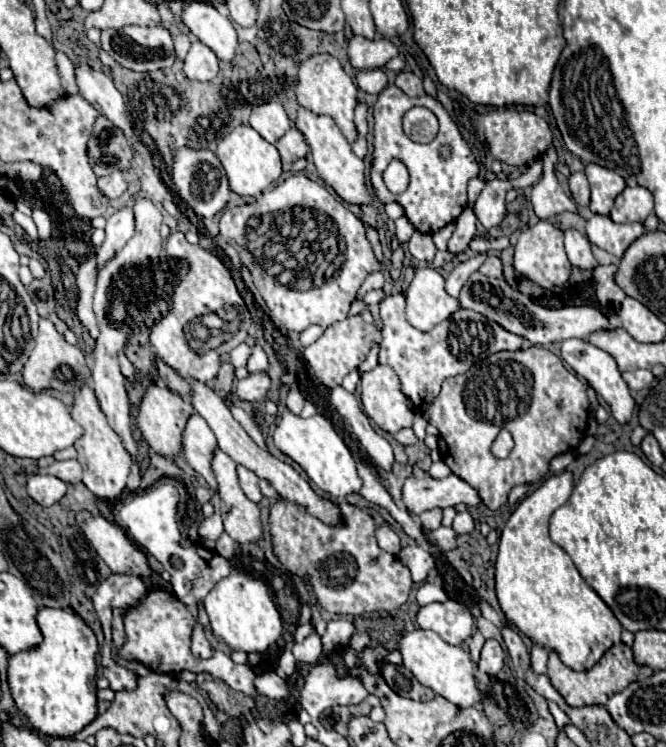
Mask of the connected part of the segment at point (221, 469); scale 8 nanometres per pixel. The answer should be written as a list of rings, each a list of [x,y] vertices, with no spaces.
[[[219,448],[215,450],[213,472],[219,484],[217,490],[221,500],[221,516],[223,516],[225,532],[239,544],[259,542],[263,538],[259,506],[243,494],[235,472],[235,462]]]

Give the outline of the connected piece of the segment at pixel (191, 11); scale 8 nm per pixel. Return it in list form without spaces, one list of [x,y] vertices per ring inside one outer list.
[[[191,2],[183,10],[183,22],[189,30],[209,46],[221,62],[231,62],[235,58],[239,40],[229,18],[221,16],[211,4]]]

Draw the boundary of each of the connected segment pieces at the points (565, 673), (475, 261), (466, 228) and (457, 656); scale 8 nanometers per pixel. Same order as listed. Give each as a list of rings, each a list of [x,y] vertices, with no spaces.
[[[623,642],[613,646],[611,650],[607,650],[603,654],[603,658],[585,672],[575,672],[569,666],[565,666],[559,658],[559,654],[553,650],[549,654],[549,670],[547,676],[551,680],[551,684],[559,690],[559,694],[567,700],[569,706],[587,706],[587,704],[605,704],[609,700],[611,694],[623,690],[625,686],[629,686],[631,682],[637,680],[639,676],[639,664],[633,658],[633,650],[629,646],[625,646]]]
[[[477,254],[475,258],[469,258],[469,260],[457,264],[457,266],[453,268],[453,272],[449,274],[449,278],[447,278],[445,290],[447,290],[451,296],[457,298],[457,296],[459,296],[459,290],[465,286],[465,282],[469,280],[469,276],[479,270],[479,266],[485,262],[485,258],[487,258],[487,254]]]
[[[465,208],[463,214],[457,218],[457,228],[455,228],[455,232],[447,244],[447,250],[453,254],[465,252],[469,242],[475,238],[475,224],[477,224],[477,218],[475,218],[473,210]]]
[[[413,630],[405,632],[403,638],[399,640],[399,650],[403,654],[403,666],[415,674],[415,678],[431,688],[435,694],[443,696],[445,700],[453,702],[455,706],[461,708],[471,708],[483,702],[485,694],[477,688],[475,676],[473,676],[473,662],[469,652],[465,652],[459,646],[451,646],[439,638],[439,634],[431,630]]]

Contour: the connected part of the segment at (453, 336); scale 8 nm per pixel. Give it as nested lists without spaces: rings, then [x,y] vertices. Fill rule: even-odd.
[[[403,294],[385,296],[381,302],[381,320],[383,320],[383,342],[379,350],[379,364],[391,366],[403,386],[403,394],[413,402],[415,410],[423,412],[439,394],[445,378],[465,374],[473,364],[485,360],[487,356],[501,350],[519,350],[523,338],[503,330],[497,322],[487,320],[485,316],[459,308],[449,320],[437,324],[429,332],[413,328],[403,310]]]

